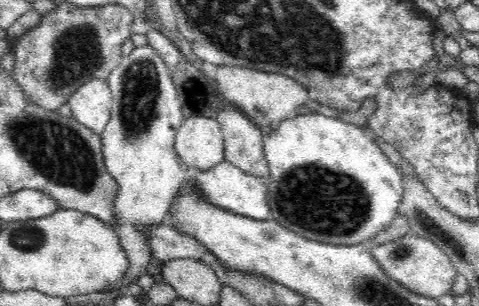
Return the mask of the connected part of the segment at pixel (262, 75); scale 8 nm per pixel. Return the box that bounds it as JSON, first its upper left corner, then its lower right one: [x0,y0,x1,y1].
[213,66,309,128]

